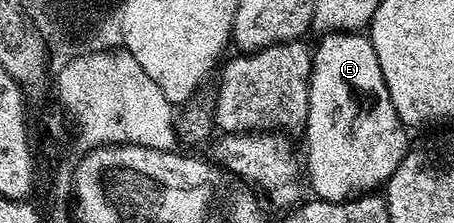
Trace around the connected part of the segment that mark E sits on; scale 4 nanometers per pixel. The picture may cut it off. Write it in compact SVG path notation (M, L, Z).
M333 32L325 34L319 39L320 47L315 47L312 55L312 77L310 78L310 112L308 113L308 166L306 162L306 178L312 181L312 190L317 199L322 202L346 202L349 198L363 196L377 188L383 187L388 179L398 168L398 164L404 158L410 145L409 131L403 122L400 121L398 112L390 100L390 92L386 88L386 80L382 76L382 68L378 64L378 56L372 47L371 37L360 32Z

